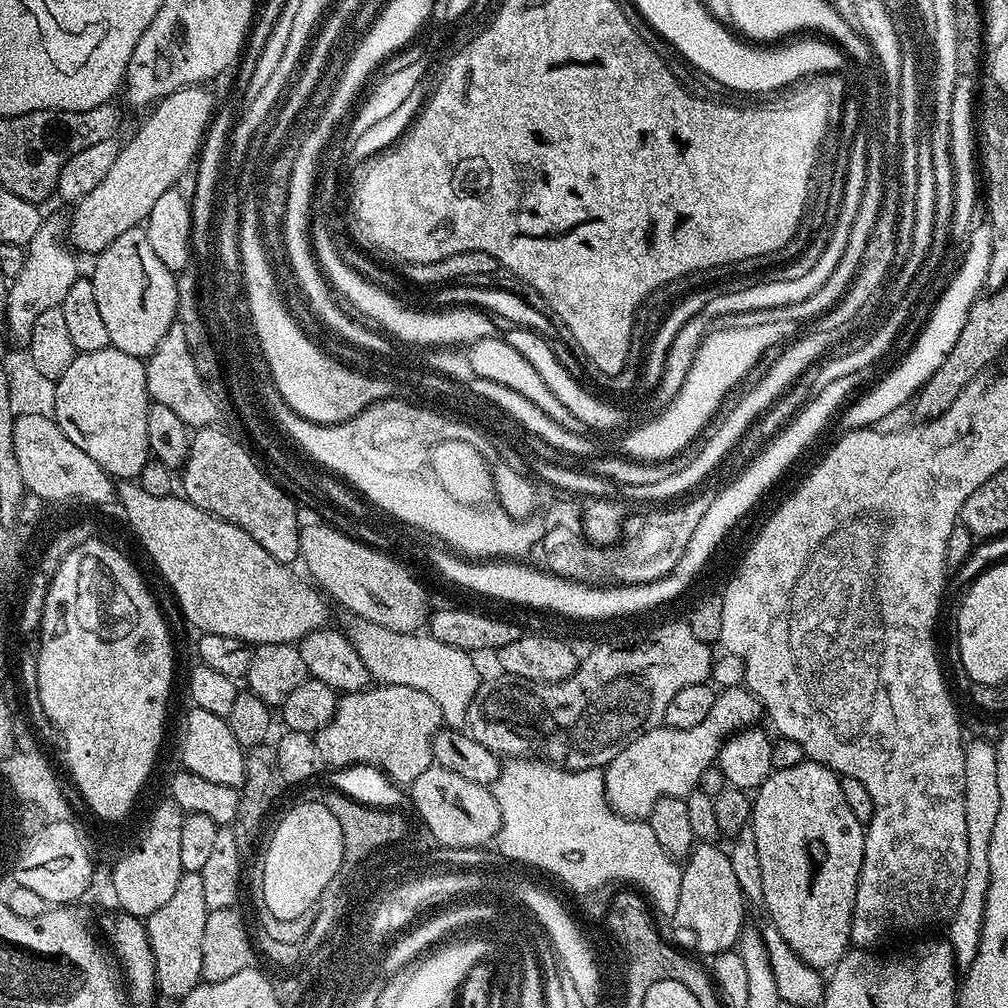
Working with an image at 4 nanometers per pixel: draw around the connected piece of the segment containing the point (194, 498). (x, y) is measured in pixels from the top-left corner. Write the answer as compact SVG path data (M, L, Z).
M220 426L201 428L193 435L192 445L188 451L188 461L182 469L184 475L184 489L182 495L194 506L246 530L270 558L289 566L295 565L300 560L300 530L302 519L296 513L296 504L256 465L256 460L231 436L223 432Z

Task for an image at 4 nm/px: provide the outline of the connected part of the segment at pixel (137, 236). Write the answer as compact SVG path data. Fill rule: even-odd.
M143 227L126 230L126 234L118 234L106 250L95 257L96 265L92 268L90 279L94 286L94 295L98 301L98 311L102 313L106 330L110 334L111 347L122 350L122 354L147 358L156 351L158 342L166 338L166 330L178 320L178 290L177 277L169 268L162 266L158 254L150 247L150 238Z

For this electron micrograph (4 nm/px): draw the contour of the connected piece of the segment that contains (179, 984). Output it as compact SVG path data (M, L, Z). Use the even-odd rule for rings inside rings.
M185 872L174 895L146 918L148 941L154 954L157 989L163 997L180 1000L201 981L202 934L209 910L199 872Z

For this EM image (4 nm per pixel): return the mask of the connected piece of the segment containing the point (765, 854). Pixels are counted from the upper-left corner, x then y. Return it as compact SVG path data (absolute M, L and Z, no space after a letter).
M805 759L804 763L789 768L777 768L773 770L768 777L755 789L754 799L752 801L752 818L750 827L754 832L755 841L758 848L758 863L762 866L762 894L764 895L763 907L768 908L768 920L770 924L777 928L779 934L790 950L802 962L806 962L810 967L817 970L831 969L849 951L852 938L852 915L854 914L854 898L858 890L860 881L860 871L862 870L862 858L864 857L864 838L866 835L865 825L854 818L854 813L850 806L846 806L846 798L842 798L842 786L840 785L840 776L827 768L824 764L815 764L812 760Z

